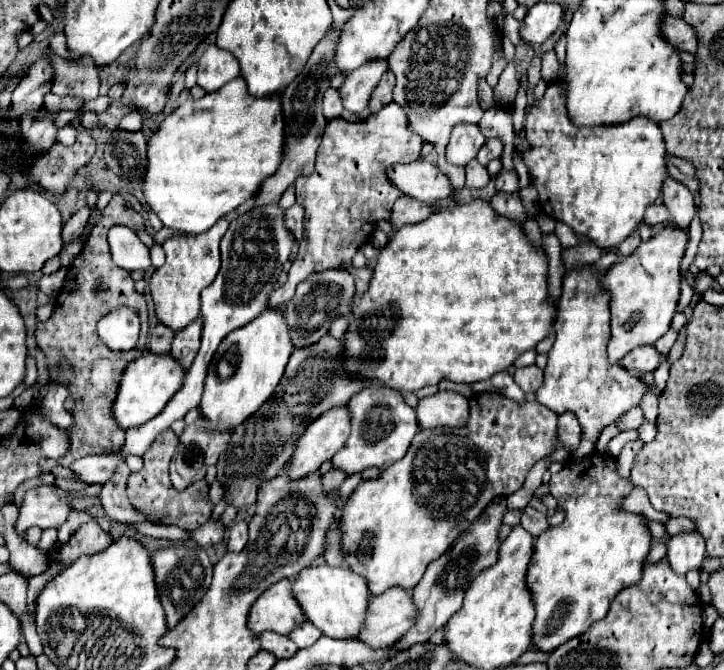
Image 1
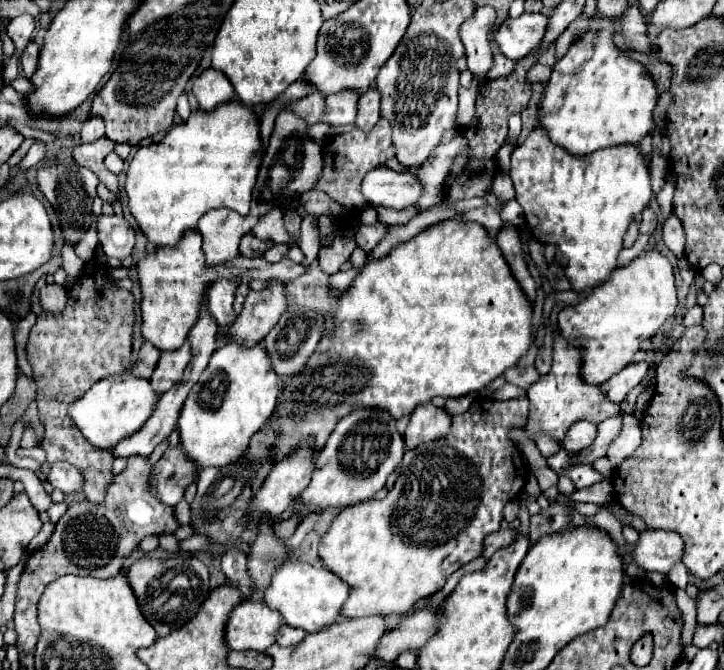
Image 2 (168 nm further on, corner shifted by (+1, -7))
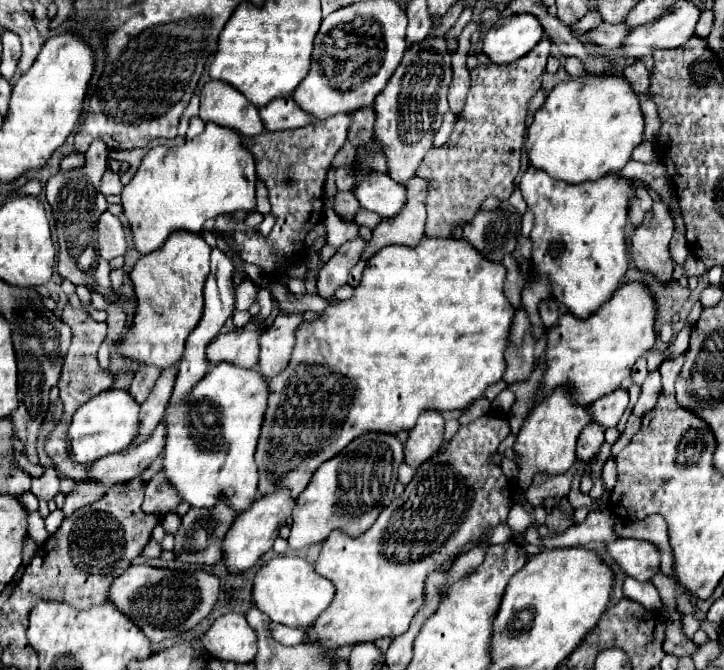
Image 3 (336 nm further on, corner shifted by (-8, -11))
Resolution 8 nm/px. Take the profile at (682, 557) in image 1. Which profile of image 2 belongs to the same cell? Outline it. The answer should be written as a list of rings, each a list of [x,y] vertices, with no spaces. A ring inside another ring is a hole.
[[[643,530],[633,550],[633,564],[647,572],[667,574],[673,564],[681,562],[683,540],[669,530]]]

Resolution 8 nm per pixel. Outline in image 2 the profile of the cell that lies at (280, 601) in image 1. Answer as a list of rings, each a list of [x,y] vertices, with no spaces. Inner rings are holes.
[[[239,604],[225,622],[225,642],[229,650],[265,652],[275,642],[275,632],[283,618],[267,604]]]

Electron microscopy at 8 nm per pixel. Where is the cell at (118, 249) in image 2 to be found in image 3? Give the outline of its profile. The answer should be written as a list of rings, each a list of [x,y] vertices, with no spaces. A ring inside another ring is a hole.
[[[104,212],[98,220],[98,254],[104,260],[112,260],[124,256],[126,250],[126,230],[122,222],[112,212]]]

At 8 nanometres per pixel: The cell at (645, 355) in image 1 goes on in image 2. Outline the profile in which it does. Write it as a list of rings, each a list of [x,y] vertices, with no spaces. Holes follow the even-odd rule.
[[[637,362],[637,364],[629,364],[627,368],[623,368],[623,372],[611,376],[611,380],[601,384],[601,392],[607,396],[609,402],[623,402],[627,392],[631,392],[637,384],[641,384],[641,380],[647,374],[647,364],[645,362]]]

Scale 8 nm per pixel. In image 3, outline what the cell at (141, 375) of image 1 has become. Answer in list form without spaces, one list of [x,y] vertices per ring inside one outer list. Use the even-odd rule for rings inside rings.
[[[118,388],[100,392],[98,396],[88,400],[86,404],[82,404],[74,412],[72,424],[68,430],[72,458],[80,464],[92,464],[98,458],[104,458],[108,454],[128,448],[134,442],[136,432],[140,430],[138,410],[140,410],[140,404],[134,400],[134,396],[130,392],[118,390]]]

